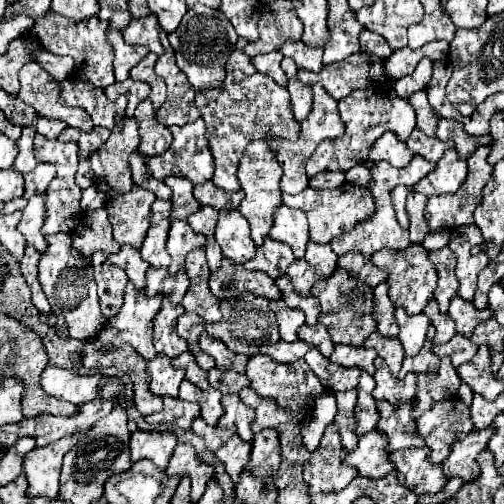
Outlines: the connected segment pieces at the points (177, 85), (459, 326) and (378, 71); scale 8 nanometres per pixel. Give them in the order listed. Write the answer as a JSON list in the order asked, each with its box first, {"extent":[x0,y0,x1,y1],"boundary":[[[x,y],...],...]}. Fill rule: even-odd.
[{"extent":[154,32,200,126],"boundary":[[[160,32],[160,40],[164,46],[164,54],[158,58],[154,70],[158,76],[164,78],[168,86],[166,102],[158,110],[158,120],[164,126],[184,126],[200,118],[198,108],[194,106],[194,88],[190,86],[186,74],[178,70],[174,60],[174,50],[166,38],[166,32]]]},{"extent":[448,296,492,336],"boundary":[[[454,296],[450,302],[450,310],[448,310],[450,318],[454,318],[456,322],[456,332],[470,336],[472,330],[486,318],[492,316],[492,310],[478,310],[472,302],[466,302],[462,296]]]},{"extent":[298,52,388,100],"boundary":[[[366,52],[352,54],[350,58],[332,62],[324,66],[318,74],[300,70],[298,78],[300,82],[306,82],[306,84],[320,82],[324,90],[336,100],[346,98],[356,88],[378,86],[388,82],[386,76],[382,74],[382,60]]]}]

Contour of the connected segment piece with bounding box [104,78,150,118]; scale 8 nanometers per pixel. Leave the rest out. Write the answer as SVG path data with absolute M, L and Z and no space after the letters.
M126 78L124 82L114 82L112 86L104 88L106 96L110 100L114 100L118 94L126 94L128 96L128 108L126 108L126 116L134 118L134 108L138 106L138 102L142 102L144 98L148 98L150 94L150 86L132 78Z

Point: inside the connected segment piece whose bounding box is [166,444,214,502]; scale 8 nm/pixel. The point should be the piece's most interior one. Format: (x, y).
(185, 462)

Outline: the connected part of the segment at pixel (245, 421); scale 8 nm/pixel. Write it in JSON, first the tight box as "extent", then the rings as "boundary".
{"extent":[220,394,254,442],"boundary":[[[226,394],[222,396],[222,406],[226,408],[224,416],[220,418],[220,426],[236,426],[236,432],[238,436],[244,440],[244,442],[252,442],[254,434],[250,430],[250,424],[254,420],[254,408],[250,406],[244,406],[238,398],[238,394]]]}

